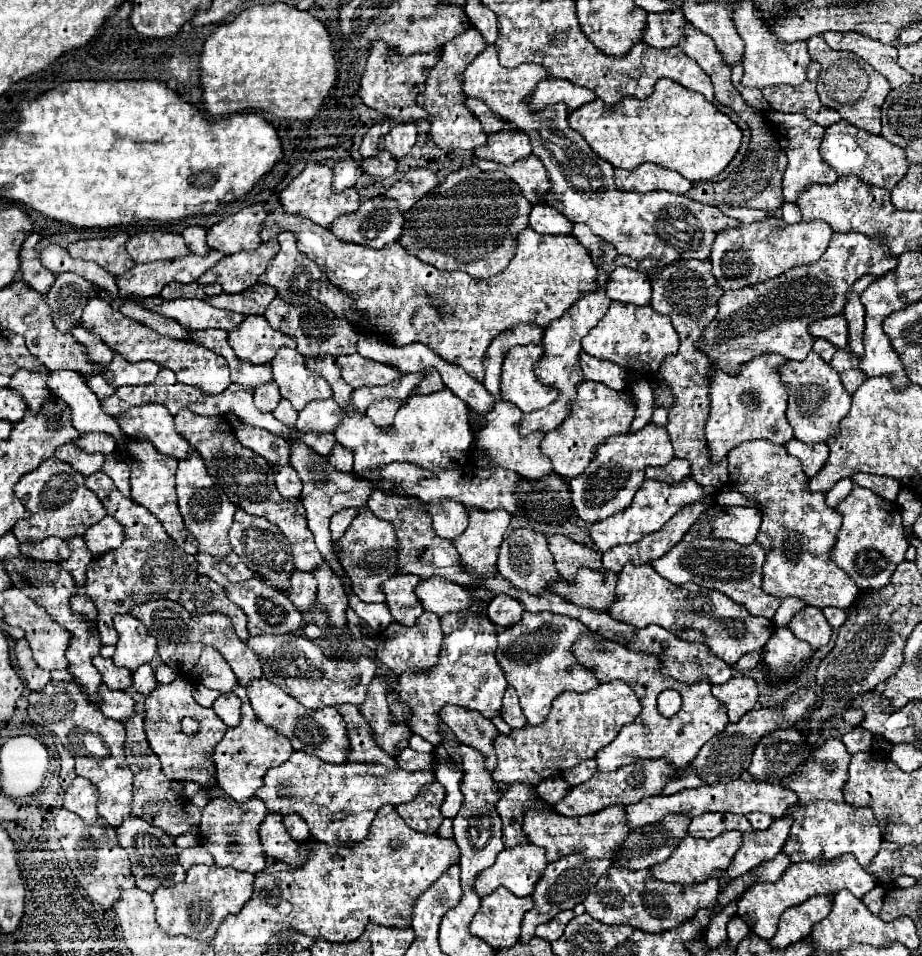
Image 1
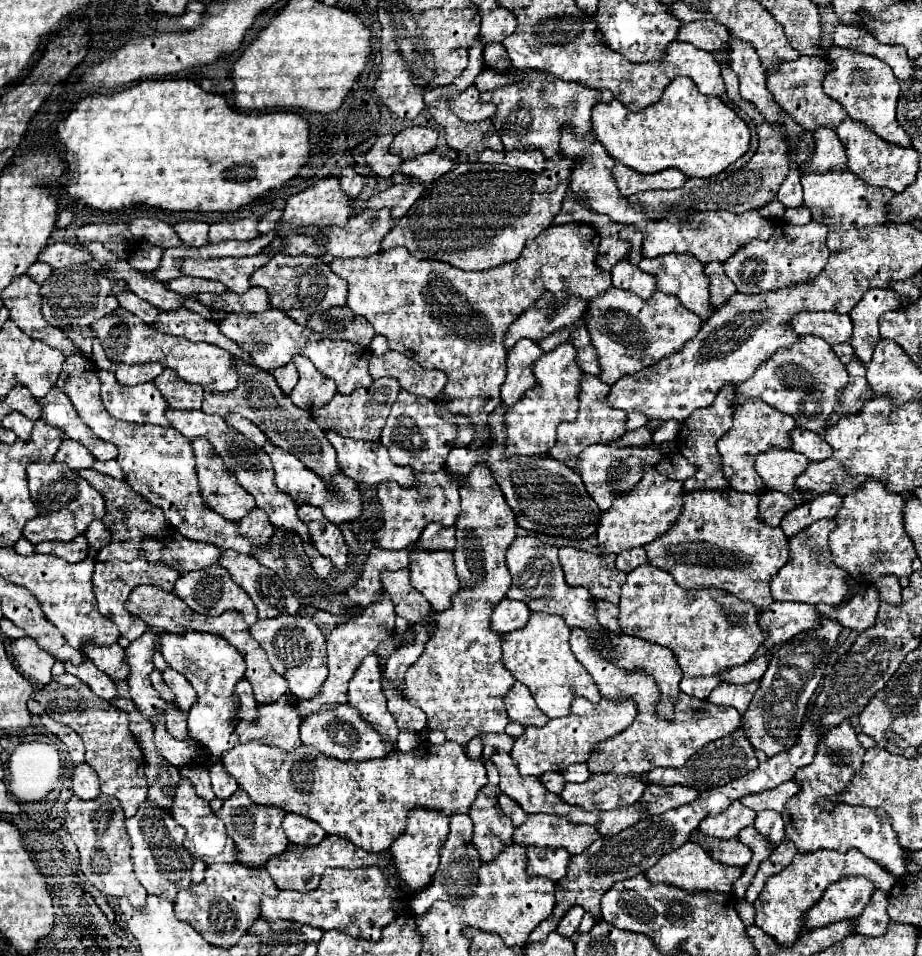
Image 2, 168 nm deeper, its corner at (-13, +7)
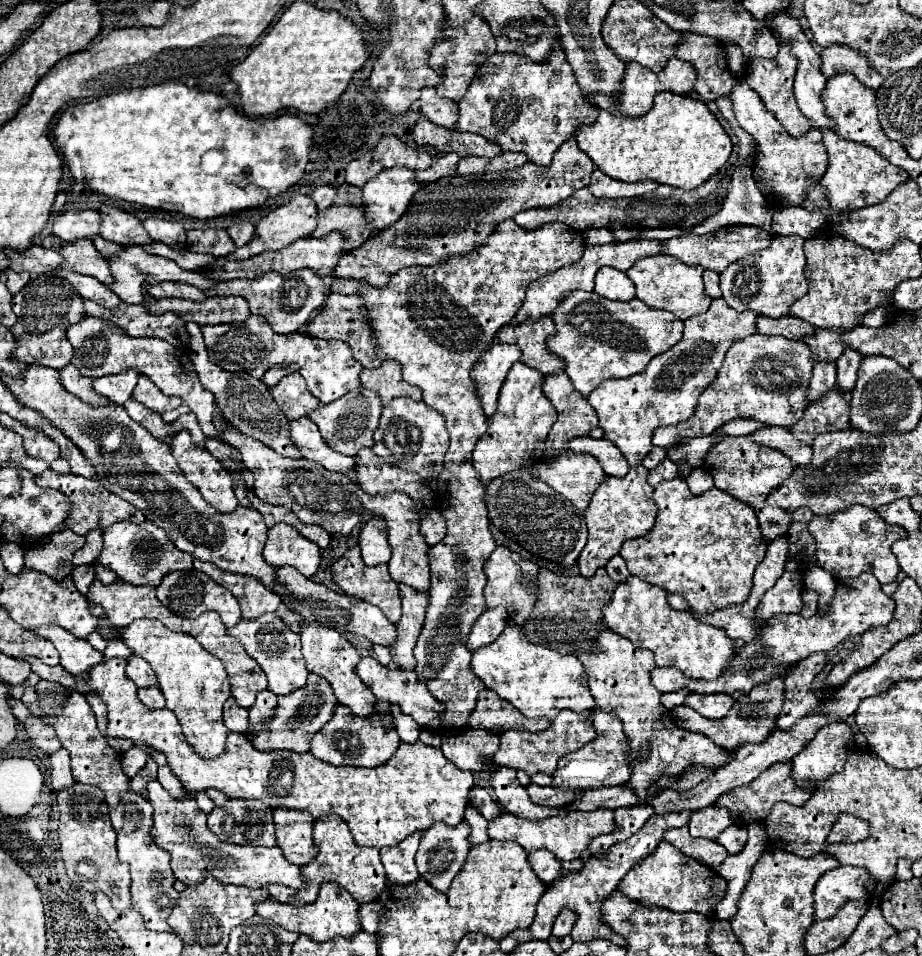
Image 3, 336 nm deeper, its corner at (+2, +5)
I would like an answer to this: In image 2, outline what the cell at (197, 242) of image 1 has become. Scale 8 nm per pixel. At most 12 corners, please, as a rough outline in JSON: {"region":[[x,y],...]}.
{"region":[[179,222],[175,232],[187,246],[207,246],[207,222]]}

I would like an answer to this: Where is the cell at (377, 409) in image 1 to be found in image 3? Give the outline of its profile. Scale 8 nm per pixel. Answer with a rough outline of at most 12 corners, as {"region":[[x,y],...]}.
{"region":[[394,398],[372,450],[438,478],[450,444],[444,416]]}

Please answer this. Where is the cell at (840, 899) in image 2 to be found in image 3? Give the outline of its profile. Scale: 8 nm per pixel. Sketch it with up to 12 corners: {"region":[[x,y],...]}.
{"region":[[838,866],[814,888],[816,920],[866,898],[876,882],[866,868]]}

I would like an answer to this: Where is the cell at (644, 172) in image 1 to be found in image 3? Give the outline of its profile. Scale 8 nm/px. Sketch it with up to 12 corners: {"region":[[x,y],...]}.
{"region":[[596,170],[588,190],[596,198],[636,198],[656,190],[652,180],[626,184]]}

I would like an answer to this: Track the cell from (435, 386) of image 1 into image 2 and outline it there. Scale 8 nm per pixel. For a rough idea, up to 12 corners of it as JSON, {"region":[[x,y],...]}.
{"region":[[399,352],[373,356],[373,378],[393,376],[401,388],[437,398],[447,374]]}

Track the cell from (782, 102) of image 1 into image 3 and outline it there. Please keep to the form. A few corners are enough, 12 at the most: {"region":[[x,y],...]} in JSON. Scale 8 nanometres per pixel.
{"region":[[788,42],[756,58],[746,84],[790,136],[810,130],[794,98],[798,60]]}

